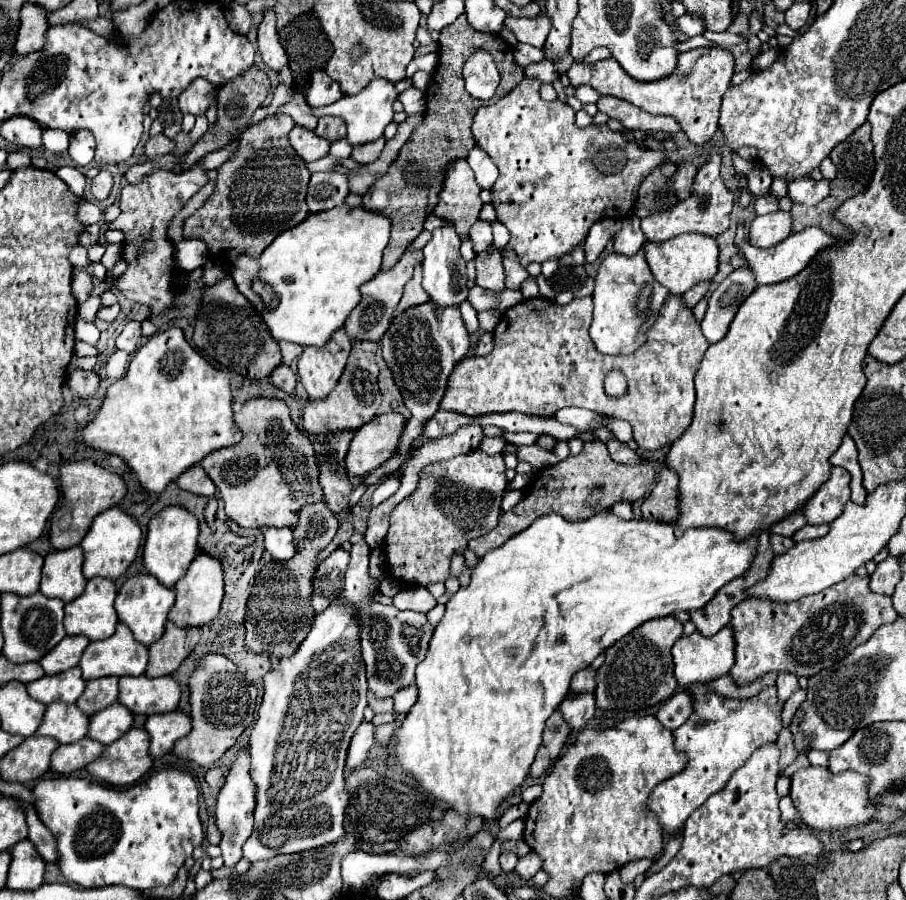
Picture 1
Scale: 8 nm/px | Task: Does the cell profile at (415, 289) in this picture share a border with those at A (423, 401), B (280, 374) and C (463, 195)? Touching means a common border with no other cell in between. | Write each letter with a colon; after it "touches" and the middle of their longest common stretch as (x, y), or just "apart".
A: touches (411, 306)
B: apart
C: apart

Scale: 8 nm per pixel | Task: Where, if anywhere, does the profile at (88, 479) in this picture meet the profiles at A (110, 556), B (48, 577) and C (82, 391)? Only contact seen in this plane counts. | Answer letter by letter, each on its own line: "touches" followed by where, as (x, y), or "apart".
A: touches (93, 520)
B: touches (66, 548)
C: apart

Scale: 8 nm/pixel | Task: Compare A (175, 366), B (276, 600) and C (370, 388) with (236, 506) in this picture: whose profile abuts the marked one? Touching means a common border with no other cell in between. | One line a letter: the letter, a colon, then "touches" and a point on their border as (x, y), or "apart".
A: touches (228, 445)
B: touches (302, 507)
C: touches (304, 430)

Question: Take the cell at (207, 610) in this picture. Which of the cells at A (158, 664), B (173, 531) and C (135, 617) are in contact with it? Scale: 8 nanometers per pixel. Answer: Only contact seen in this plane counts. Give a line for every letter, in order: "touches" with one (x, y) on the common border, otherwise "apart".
A: touches (181, 626)
B: touches (186, 571)
C: touches (173, 603)

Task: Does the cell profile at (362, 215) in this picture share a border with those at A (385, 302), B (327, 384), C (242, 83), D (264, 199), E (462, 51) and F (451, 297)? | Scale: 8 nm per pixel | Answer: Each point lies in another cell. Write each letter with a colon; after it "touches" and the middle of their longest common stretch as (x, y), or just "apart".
A: touches (360, 295)
B: touches (327, 340)
C: apart
D: touches (270, 243)
E: touches (390, 230)
F: apart

